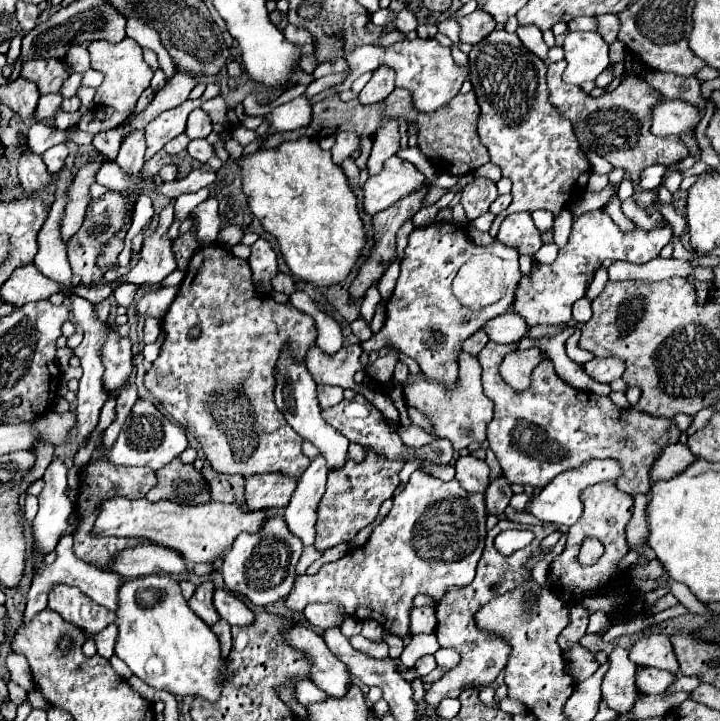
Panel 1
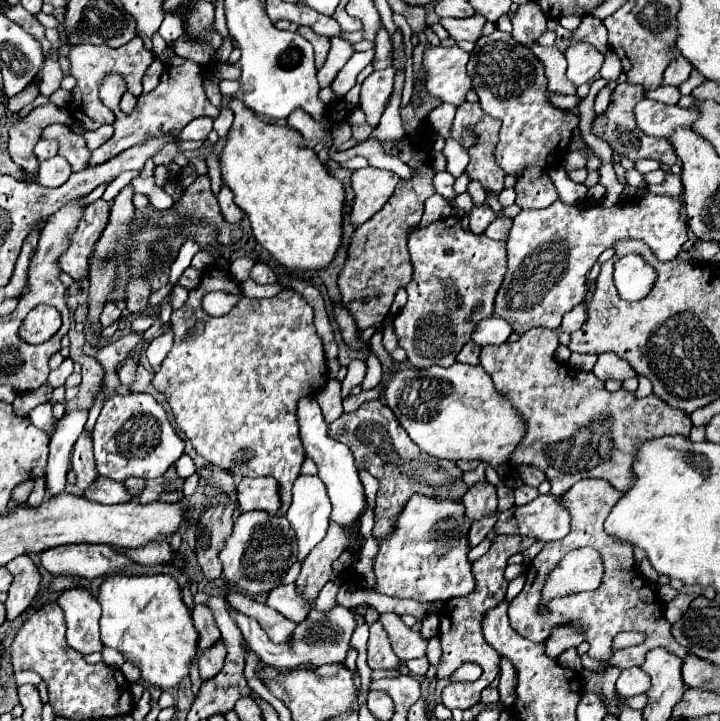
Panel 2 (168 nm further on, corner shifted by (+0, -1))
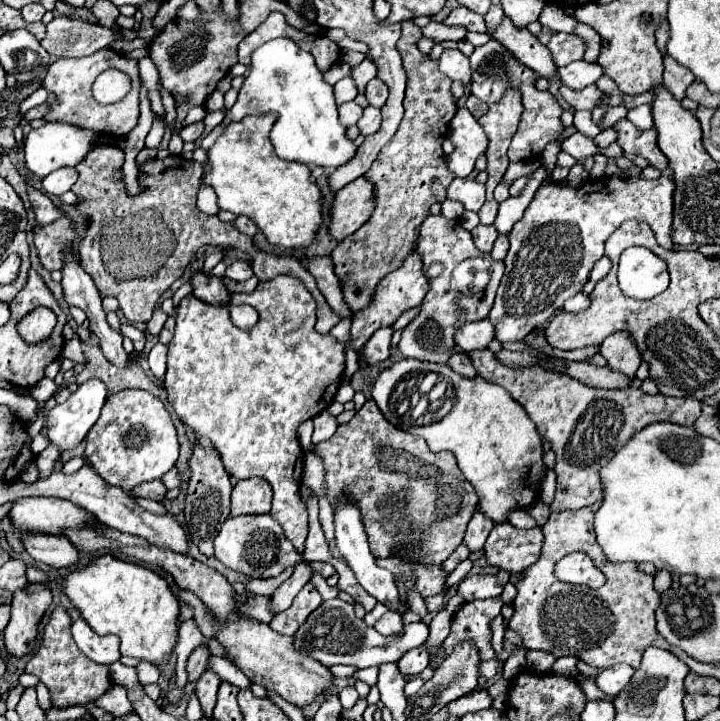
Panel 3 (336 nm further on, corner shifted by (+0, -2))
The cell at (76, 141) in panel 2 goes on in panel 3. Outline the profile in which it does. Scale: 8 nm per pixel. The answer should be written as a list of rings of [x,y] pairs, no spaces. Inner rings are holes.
[[[97,145],[75,167],[79,179],[71,189],[73,193],[83,197],[83,213],[89,217],[89,229],[79,247],[81,265],[93,277],[101,297],[119,299],[121,311],[127,321],[147,323],[151,319],[151,311],[159,295],[167,291],[177,277],[181,277],[183,269],[189,265],[197,249],[203,245],[217,245],[223,251],[239,249],[250,253],[252,269],[259,281],[269,281],[277,275],[291,275],[301,279],[307,291],[317,301],[319,333],[329,333],[341,321],[329,309],[329,305],[317,289],[315,277],[299,259],[291,255],[261,252],[255,248],[251,237],[241,235],[231,223],[221,221],[217,215],[205,215],[197,209],[197,189],[199,179],[203,175],[203,167],[199,167],[199,163],[187,161],[179,155],[169,155],[163,161],[149,161],[139,169],[141,195],[137,199],[131,199],[127,195],[125,183],[113,185],[113,181],[109,181],[113,169],[119,169],[121,165],[123,151],[119,147]],[[117,201],[123,207],[117,207]]]

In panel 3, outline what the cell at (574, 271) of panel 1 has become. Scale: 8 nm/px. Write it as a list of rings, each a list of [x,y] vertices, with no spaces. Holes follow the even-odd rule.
[[[667,175],[655,181],[639,179],[635,183],[615,177],[613,193],[607,193],[605,187],[607,187],[607,179],[587,179],[581,187],[561,187],[559,183],[557,185],[547,183],[535,193],[533,201],[525,209],[525,215],[513,225],[513,231],[509,237],[511,249],[505,257],[509,259],[509,263],[505,261],[507,269],[497,289],[495,305],[489,313],[489,321],[497,325],[499,341],[503,343],[523,341],[533,329],[545,327],[569,297],[581,293],[585,281],[589,279],[589,271],[603,255],[603,245],[607,237],[623,221],[629,221],[629,219],[645,221],[655,233],[657,243],[665,249],[673,249],[673,191],[675,191],[675,185]]]

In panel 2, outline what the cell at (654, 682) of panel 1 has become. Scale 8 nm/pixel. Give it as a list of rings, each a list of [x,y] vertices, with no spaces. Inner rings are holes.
[[[625,668],[621,670],[621,676],[615,682],[619,696],[635,696],[645,694],[649,690],[649,676],[641,668]]]

